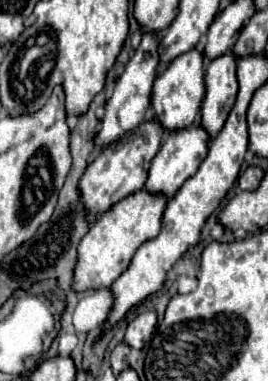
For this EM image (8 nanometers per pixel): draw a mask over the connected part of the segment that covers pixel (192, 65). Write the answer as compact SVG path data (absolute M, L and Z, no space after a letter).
M192 49L192 53L184 53L184 57L176 57L168 69L154 81L152 87L152 111L154 119L166 131L188 129L196 123L200 115L200 101L204 99L204 55Z

